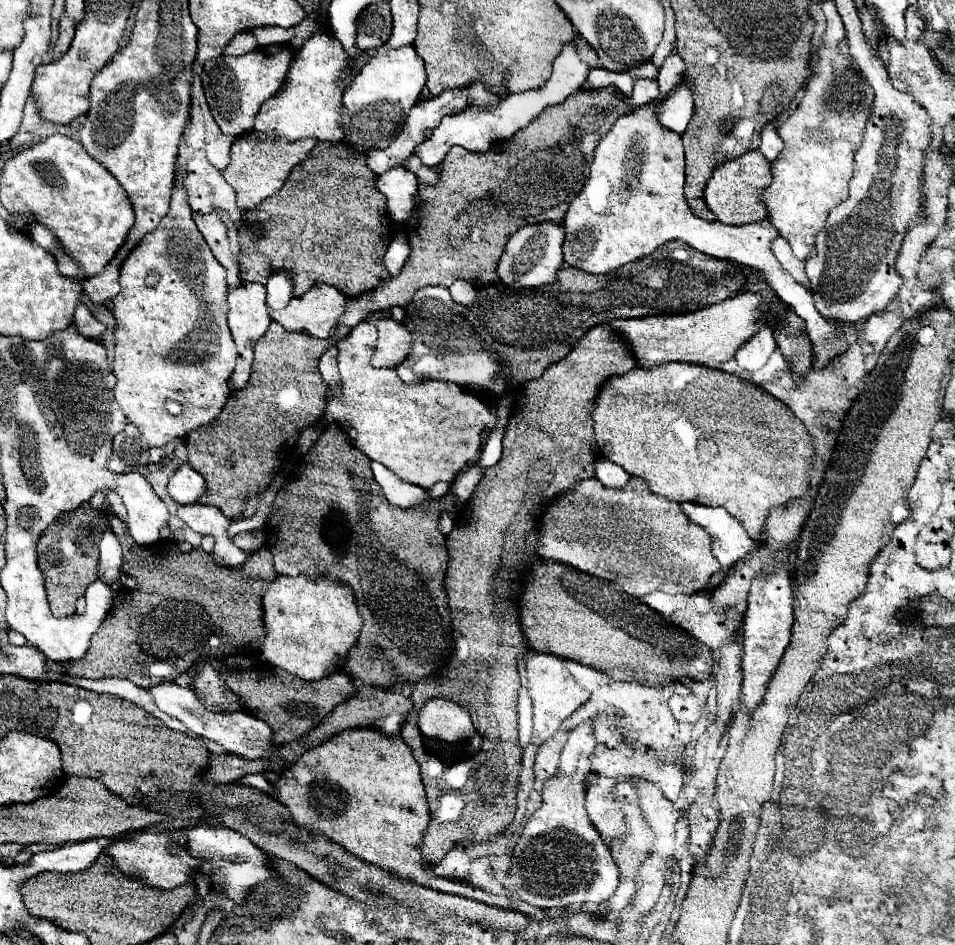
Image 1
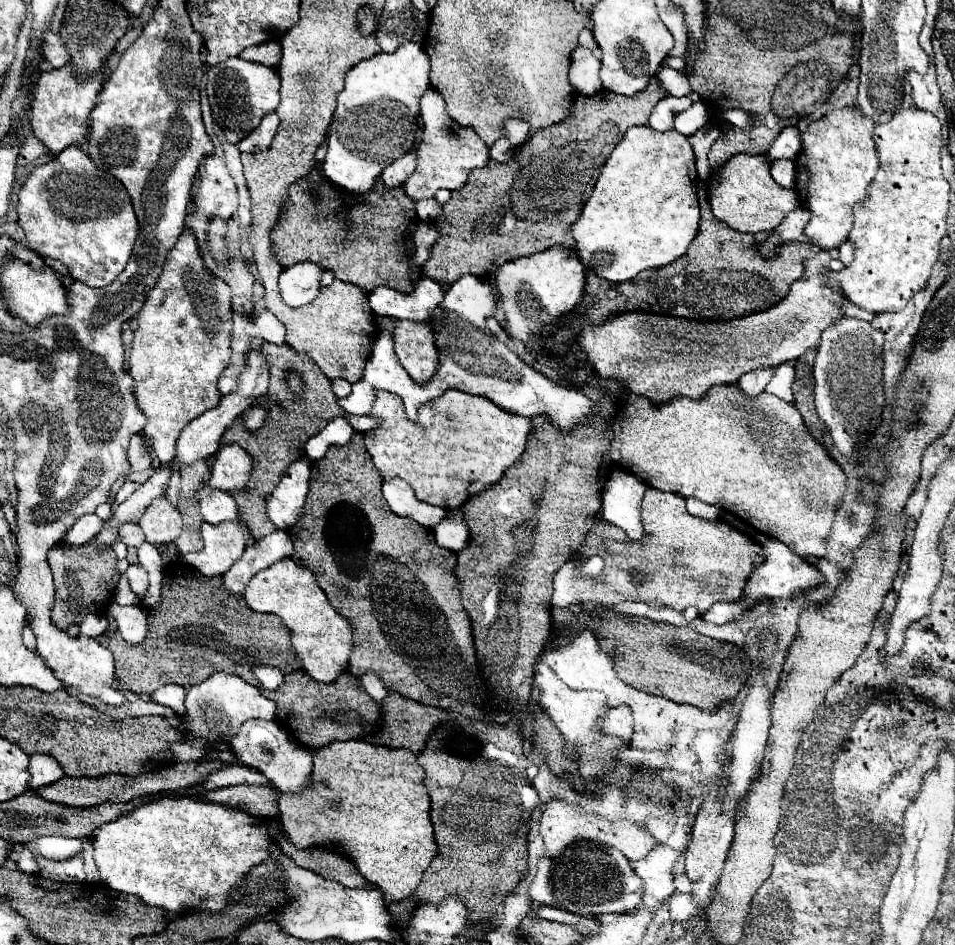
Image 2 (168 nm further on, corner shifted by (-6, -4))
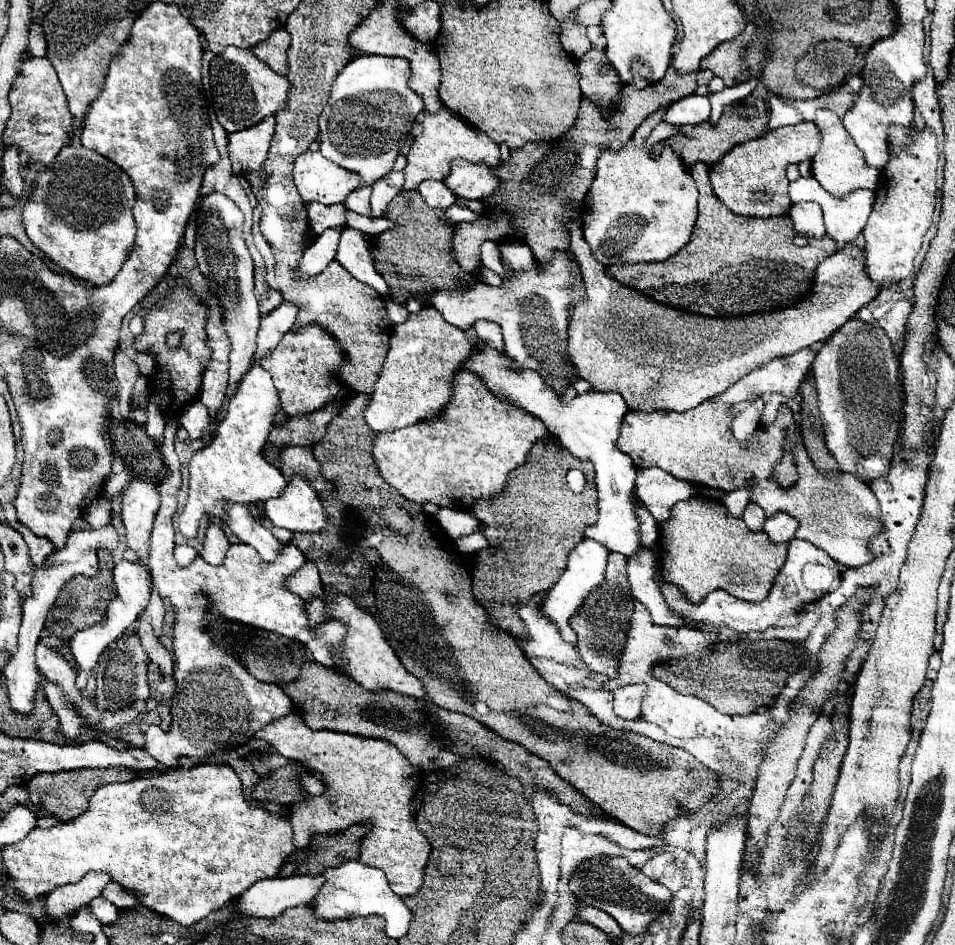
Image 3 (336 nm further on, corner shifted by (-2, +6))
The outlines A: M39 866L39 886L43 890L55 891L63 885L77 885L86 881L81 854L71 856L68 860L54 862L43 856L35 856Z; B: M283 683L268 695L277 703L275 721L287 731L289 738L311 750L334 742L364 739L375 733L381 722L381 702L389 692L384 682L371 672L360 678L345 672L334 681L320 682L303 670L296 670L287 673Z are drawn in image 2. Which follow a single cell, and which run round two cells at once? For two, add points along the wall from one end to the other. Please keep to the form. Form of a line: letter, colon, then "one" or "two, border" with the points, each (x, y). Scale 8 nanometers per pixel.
A: one
B: two, border (358, 678), (358, 683), (373, 698), (380, 702)

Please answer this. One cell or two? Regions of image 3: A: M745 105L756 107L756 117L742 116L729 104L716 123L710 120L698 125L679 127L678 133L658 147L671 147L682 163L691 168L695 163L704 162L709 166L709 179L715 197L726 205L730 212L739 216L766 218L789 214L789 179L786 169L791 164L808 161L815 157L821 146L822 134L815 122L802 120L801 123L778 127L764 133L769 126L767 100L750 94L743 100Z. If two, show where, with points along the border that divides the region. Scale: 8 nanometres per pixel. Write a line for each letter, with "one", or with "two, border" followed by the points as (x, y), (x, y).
A: two, border (764, 134), (736, 144), (709, 166)

